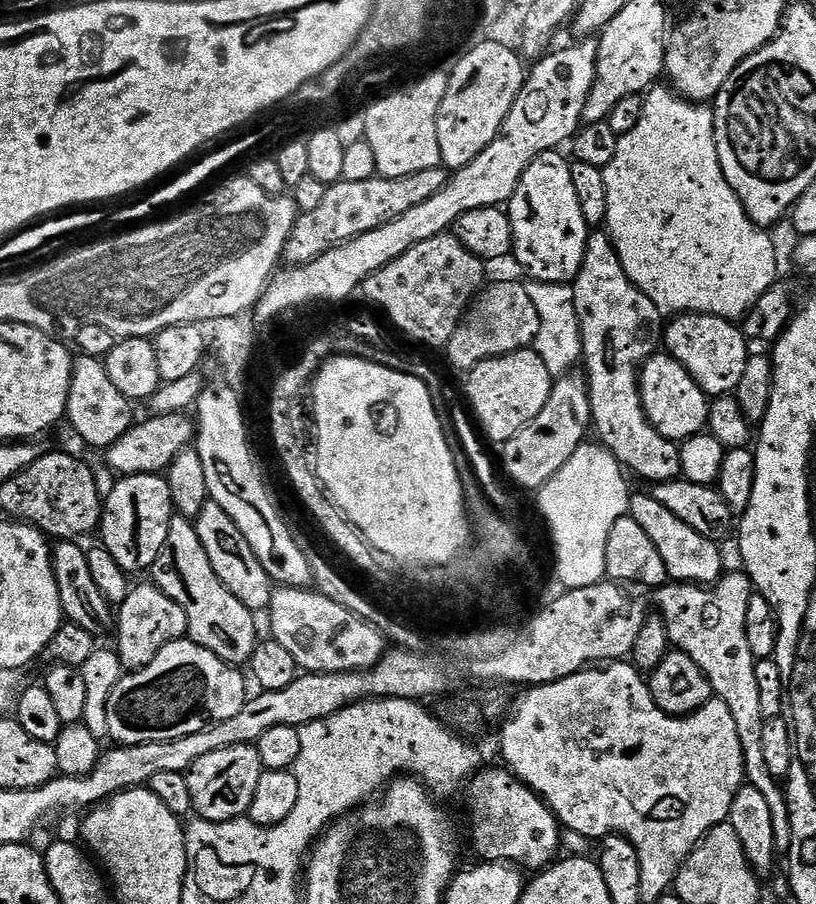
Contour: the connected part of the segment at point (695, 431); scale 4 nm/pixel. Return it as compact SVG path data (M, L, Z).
M657 354L644 365L640 373L640 397L649 422L666 439L683 442L705 431L710 407L709 397L672 355Z

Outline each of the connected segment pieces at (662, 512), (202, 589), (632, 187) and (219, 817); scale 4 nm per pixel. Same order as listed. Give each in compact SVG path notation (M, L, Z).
M651 494L633 495L628 502L628 512L636 519L637 526L645 532L641 533L650 541L651 547L662 554L662 562L667 566L669 577L673 581L715 582L720 579L720 556L712 552L713 545L704 537L694 535L686 522L674 518L674 514L662 508Z
M176 544L176 568L168 568L168 580L164 580L164 584L168 584L168 597L174 602L178 602L178 606L182 606L182 610L186 614L188 619L187 639L193 640L198 646L213 652L218 659L223 660L229 666L247 665L251 661L252 651L256 649L258 643L257 617L219 580L206 548L200 551L200 556L196 556L196 552L192 552L192 544Z
M653 87L647 93L644 102L644 117L638 122L630 134L620 137L618 150L614 154L614 162L604 169L606 190L608 191L608 218L607 231L615 247L616 256L624 273L630 277L636 287L641 288L654 302L654 306L662 314L703 314L705 316L723 316L733 322L739 321L745 314L760 301L760 296L766 294L769 288L777 283L776 280L776 252L772 249L772 240L767 236L767 231L761 230L748 219L735 190L726 182L722 174L722 166L716 149L716 124L712 121L712 108L701 106L696 102L689 102L679 98L675 92L667 87Z
M250 744L214 750L214 754L202 754L202 758L190 765L186 773L188 796L196 807L195 815L215 824L241 819L254 802L254 790L258 790L261 771L259 747Z

